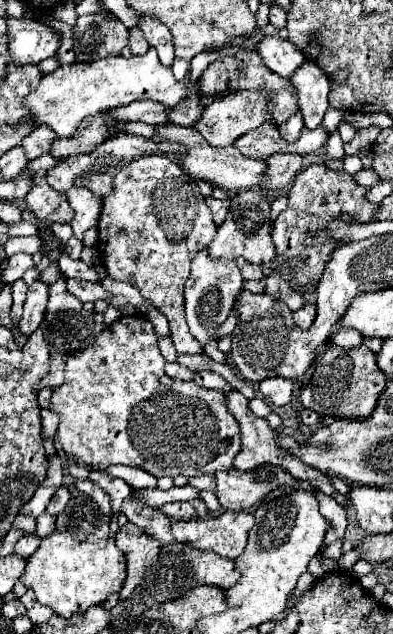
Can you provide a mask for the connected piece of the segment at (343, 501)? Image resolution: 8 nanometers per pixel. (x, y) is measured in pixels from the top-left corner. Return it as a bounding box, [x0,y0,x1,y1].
[228,391,348,507]

